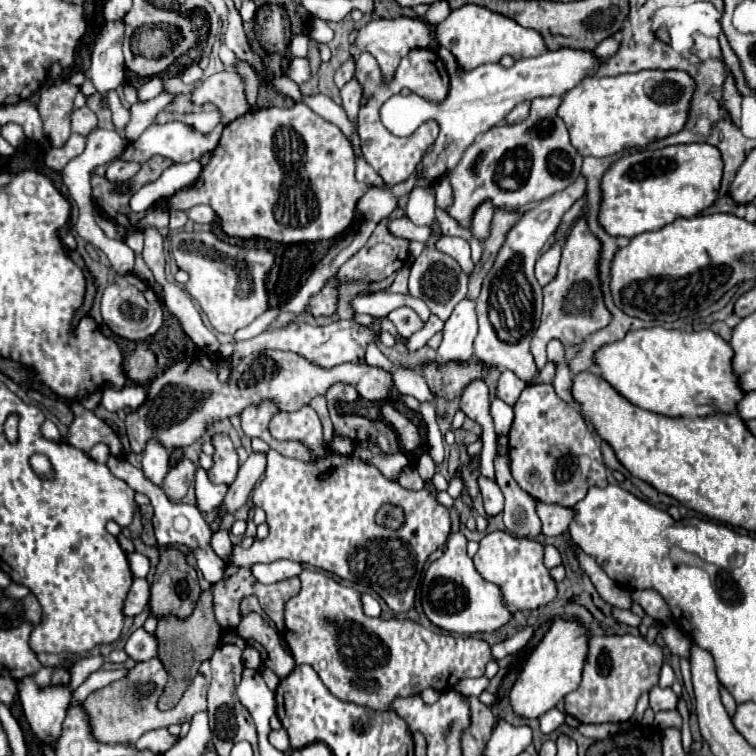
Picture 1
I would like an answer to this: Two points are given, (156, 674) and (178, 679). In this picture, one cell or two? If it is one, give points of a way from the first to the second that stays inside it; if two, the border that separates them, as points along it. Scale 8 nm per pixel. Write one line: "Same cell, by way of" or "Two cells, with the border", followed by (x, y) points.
Two cells, with the border (157, 657), (161, 659), (169, 673), (168, 684), (163, 694), (161, 694), (158, 703)

